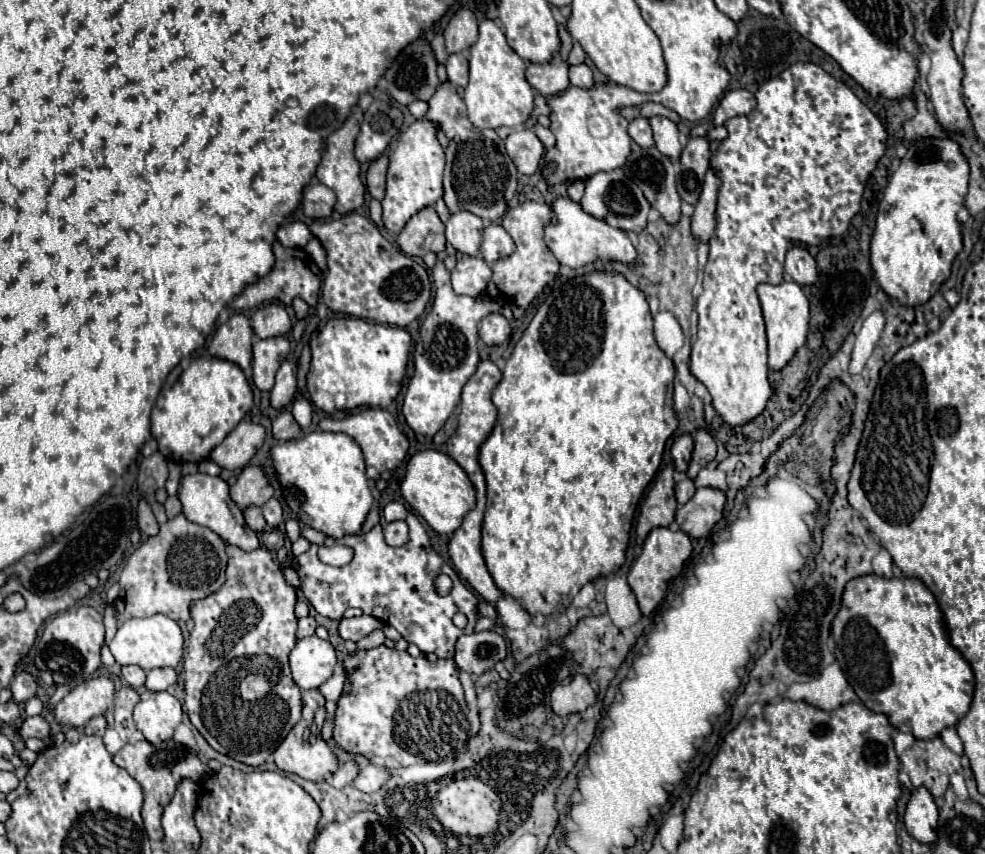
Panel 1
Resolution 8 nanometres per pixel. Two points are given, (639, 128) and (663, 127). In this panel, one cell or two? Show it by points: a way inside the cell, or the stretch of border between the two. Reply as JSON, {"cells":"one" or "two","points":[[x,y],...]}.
{"cells":"two","points":[[648,119],[649,124],[651,125],[655,145]]}

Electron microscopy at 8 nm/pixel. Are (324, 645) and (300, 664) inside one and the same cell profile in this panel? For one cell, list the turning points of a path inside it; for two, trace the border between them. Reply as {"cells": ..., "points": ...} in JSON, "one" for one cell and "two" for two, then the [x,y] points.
{"cells":"one","points":[[303,666]]}

